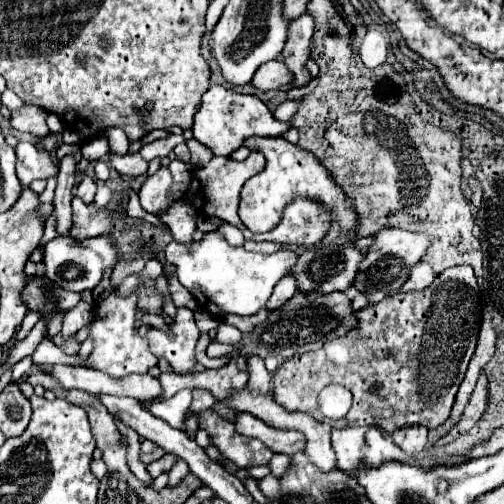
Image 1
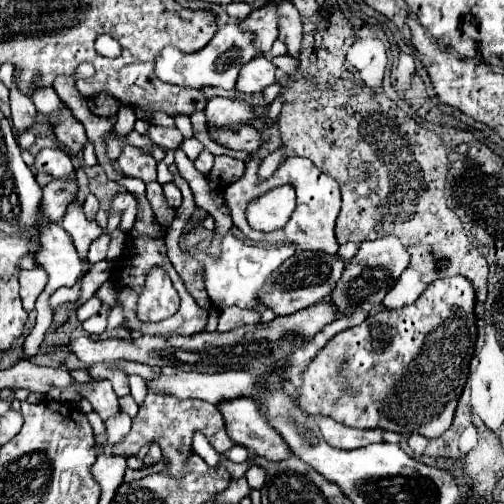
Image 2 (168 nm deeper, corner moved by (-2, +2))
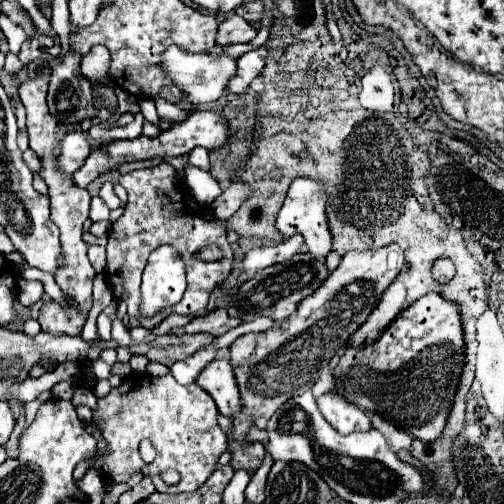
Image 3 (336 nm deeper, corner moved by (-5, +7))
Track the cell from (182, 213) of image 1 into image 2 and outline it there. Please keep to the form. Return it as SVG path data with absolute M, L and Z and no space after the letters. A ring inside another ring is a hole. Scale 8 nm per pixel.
M132 193L116 195L116 197L112 199L110 213L120 213L120 225L118 225L118 229L122 229L122 231L130 231L132 225L134 225L134 221L136 221L138 201L134 199Z

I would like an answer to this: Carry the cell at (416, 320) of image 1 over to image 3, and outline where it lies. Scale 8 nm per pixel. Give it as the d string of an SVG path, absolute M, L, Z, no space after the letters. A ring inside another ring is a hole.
M427 292L415 304L405 308L381 334L379 338L365 342L361 346L349 346L339 358L339 364L333 368L335 392L357 408L377 414L383 420L391 422L395 428L405 430L407 434L433 442L441 436L449 410L453 406L455 392L461 380L461 368L465 362L465 340L463 340L463 322L461 308L457 302L443 298L437 292Z

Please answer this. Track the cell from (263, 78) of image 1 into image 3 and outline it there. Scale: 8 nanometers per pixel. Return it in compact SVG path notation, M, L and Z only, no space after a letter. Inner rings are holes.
M257 50L243 54L237 60L237 74L229 82L227 90L233 94L243 94L249 88L249 84L253 82L253 78L263 72L263 68L265 68L265 58Z

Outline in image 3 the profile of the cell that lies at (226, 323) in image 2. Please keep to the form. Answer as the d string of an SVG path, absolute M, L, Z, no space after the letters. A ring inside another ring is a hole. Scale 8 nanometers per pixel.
M217 308L213 312L209 312L207 316L201 318L193 318L185 328L173 328L171 332L179 334L179 332L209 332L213 336L221 336L231 328L237 328L241 324L241 320L233 318L227 314L227 308Z

